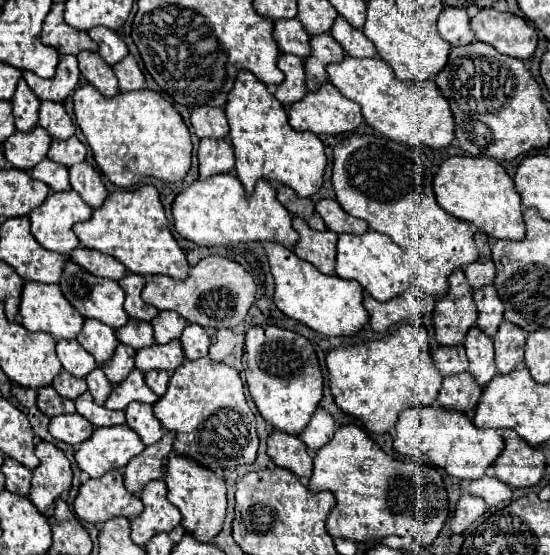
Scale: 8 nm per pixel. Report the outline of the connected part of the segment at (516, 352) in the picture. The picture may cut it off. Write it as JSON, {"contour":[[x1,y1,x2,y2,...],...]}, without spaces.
{"contour":[[502,322,498,334,494,336,496,348,496,368,498,374,510,374,524,362,524,342,526,332,510,322]]}

